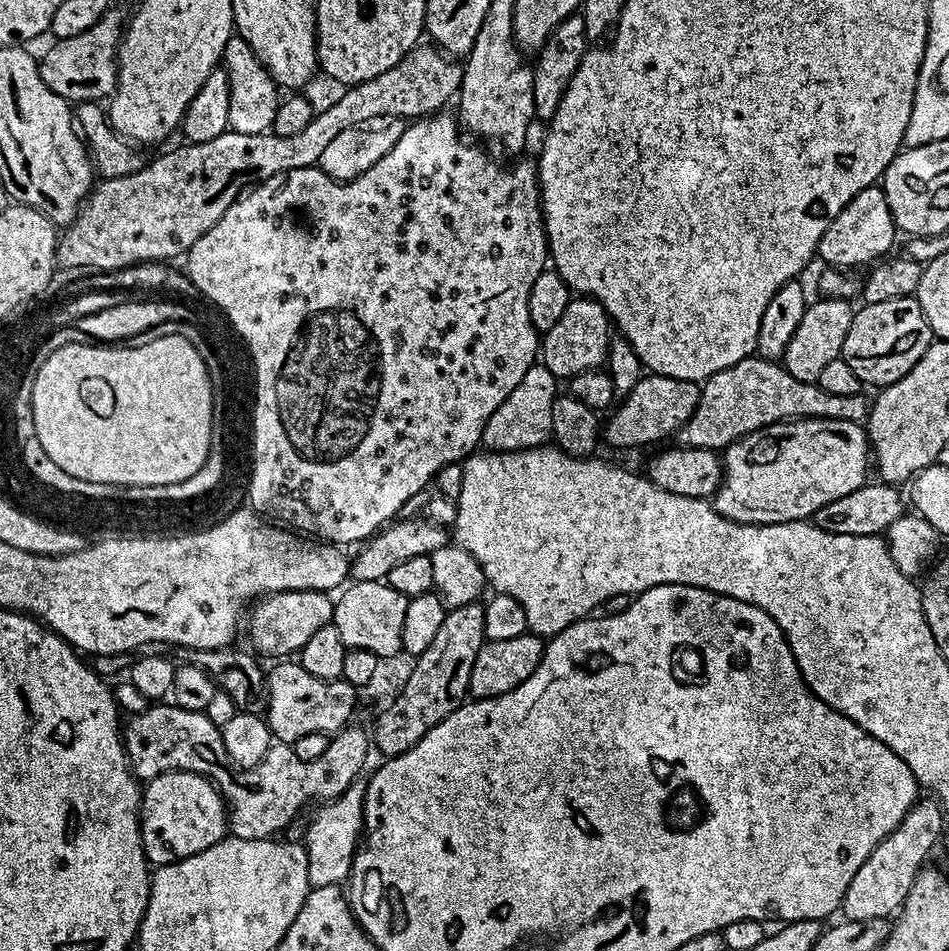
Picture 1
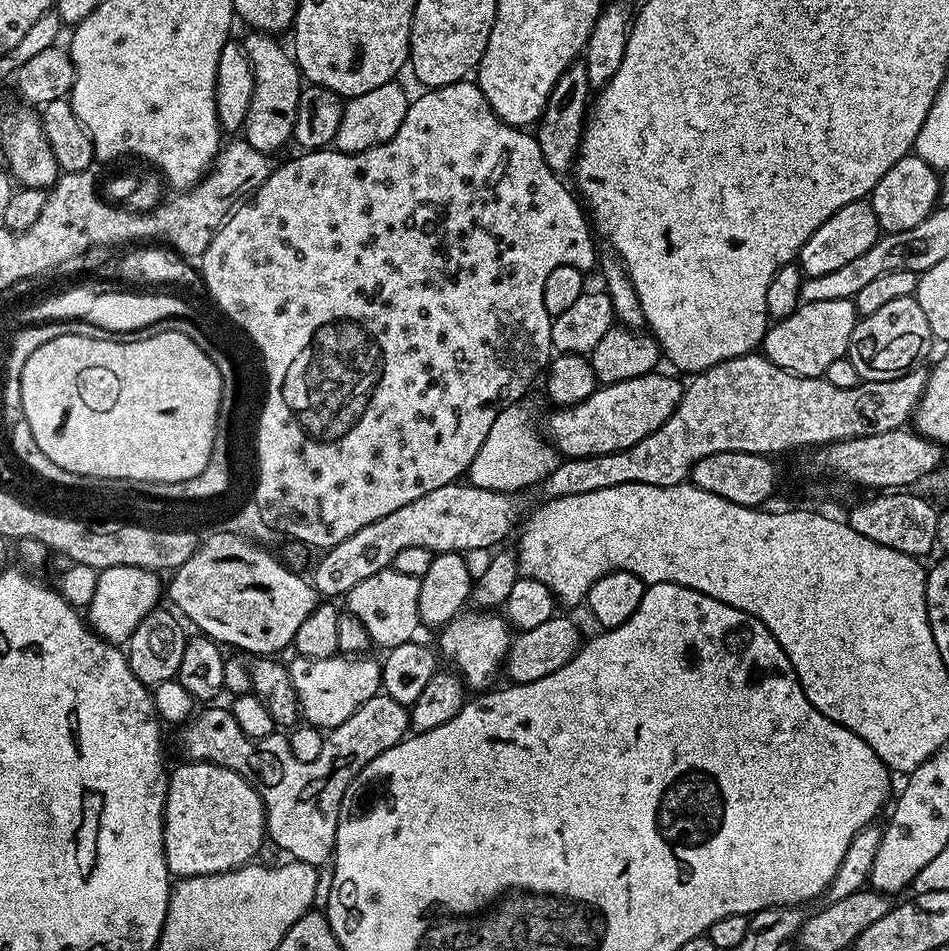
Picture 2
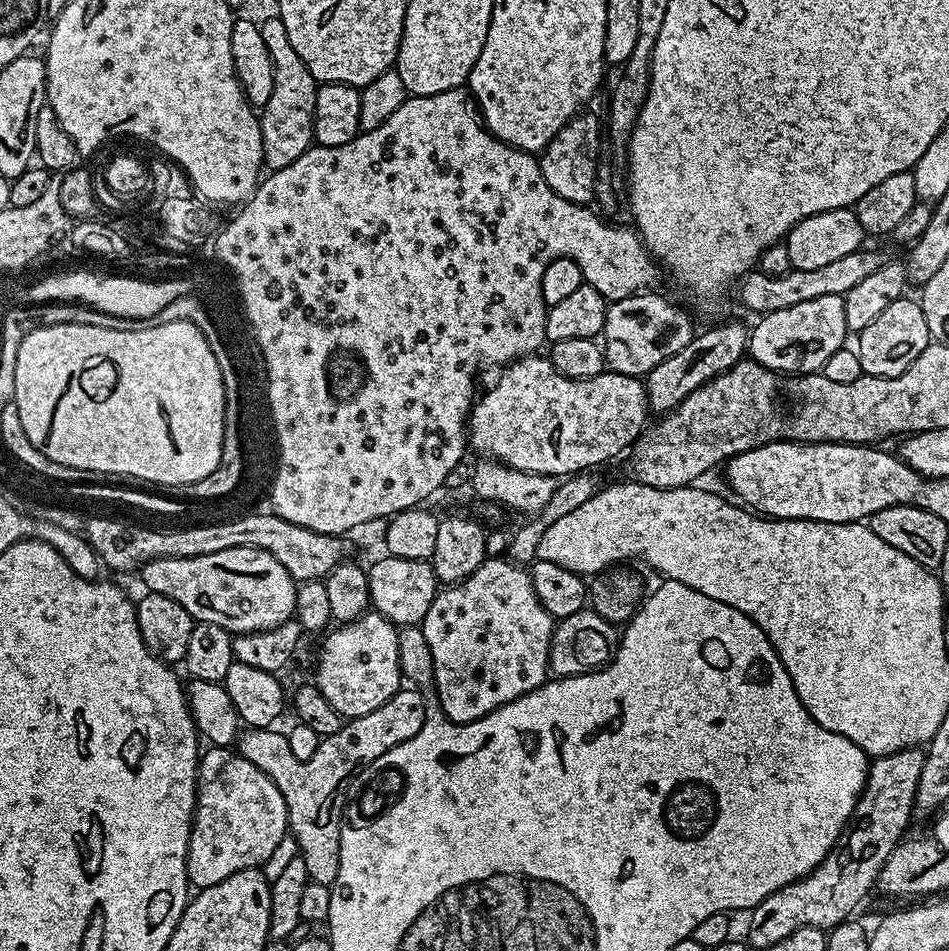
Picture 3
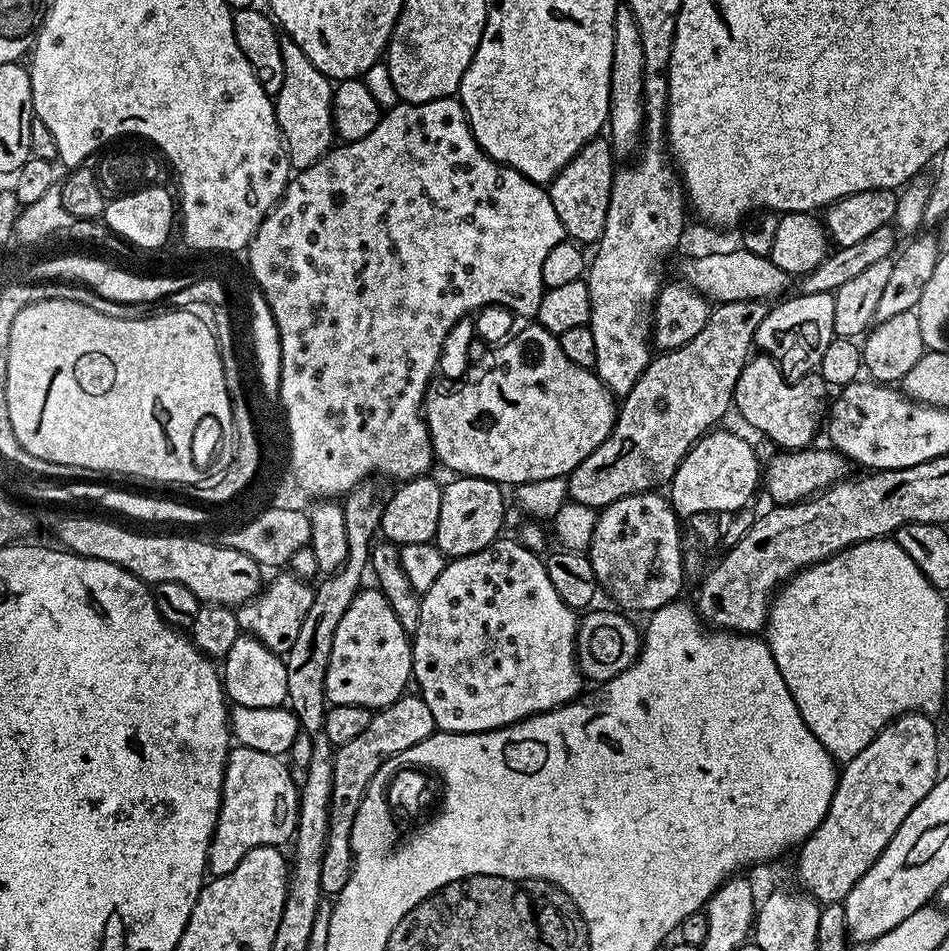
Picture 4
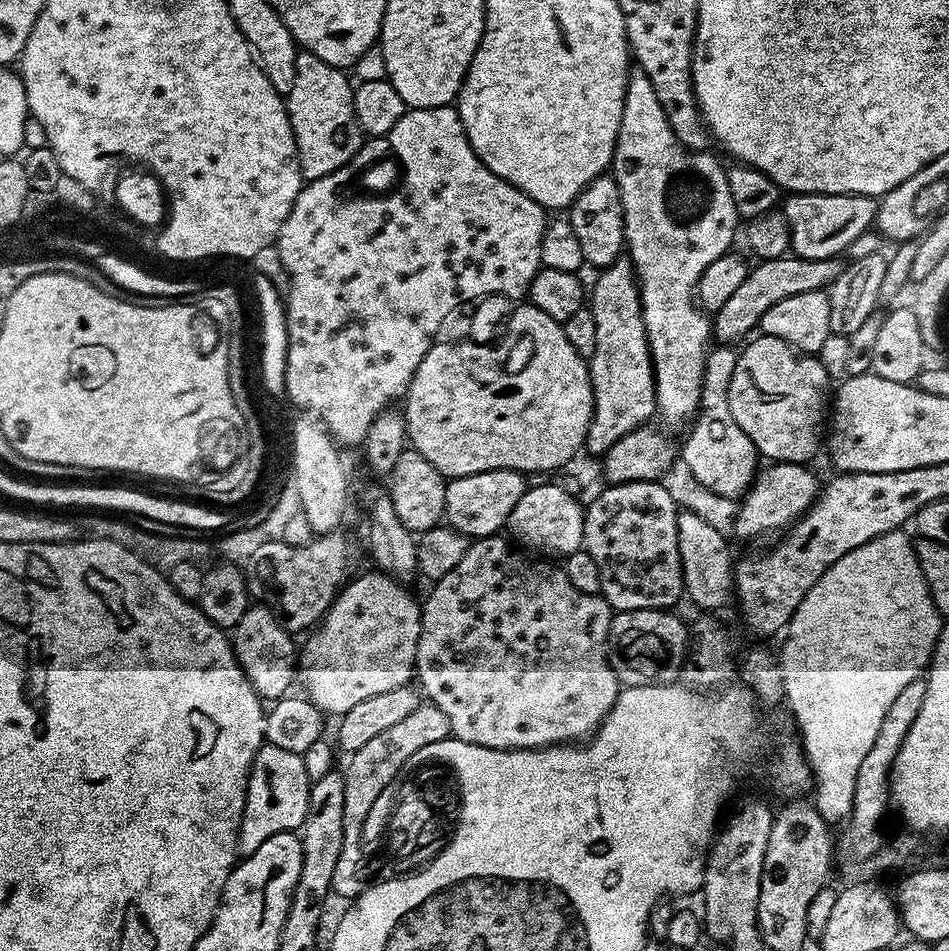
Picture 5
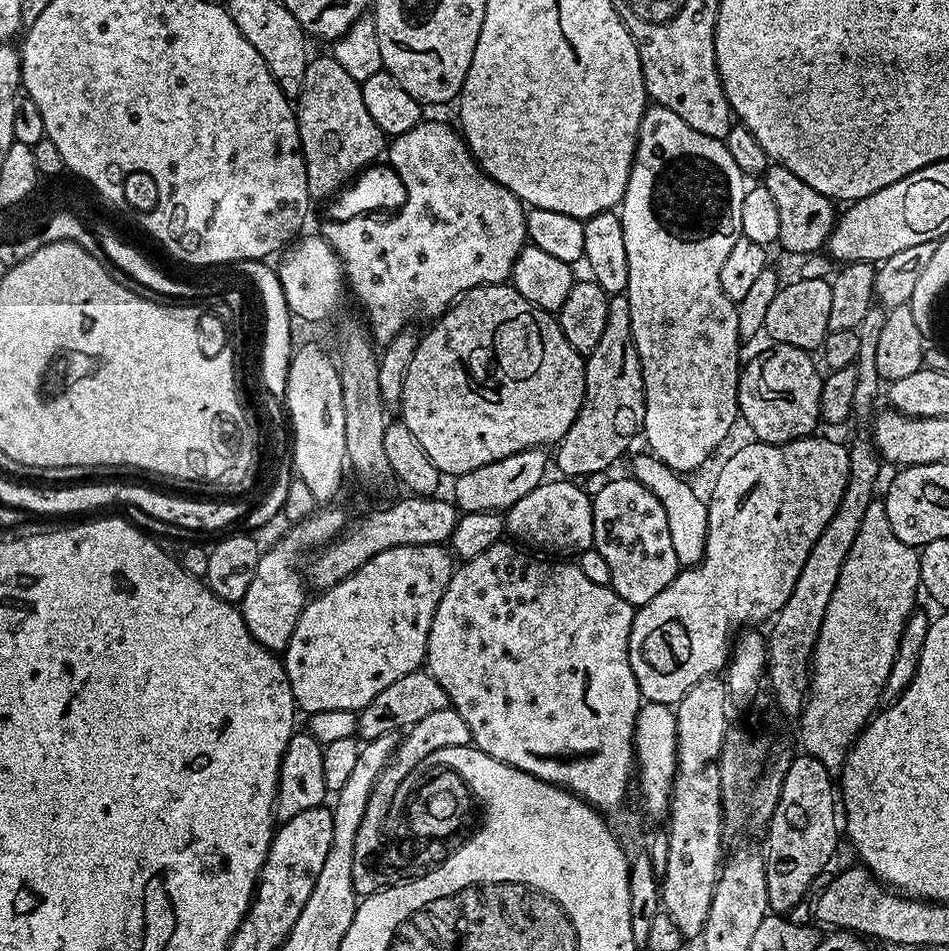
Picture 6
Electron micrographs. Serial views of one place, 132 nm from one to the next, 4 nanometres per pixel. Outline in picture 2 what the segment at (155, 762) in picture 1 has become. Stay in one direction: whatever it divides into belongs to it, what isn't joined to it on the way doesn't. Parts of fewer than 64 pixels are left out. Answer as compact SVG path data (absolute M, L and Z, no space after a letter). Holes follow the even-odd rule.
M377 694L374 698L370 698L370 702L362 702L362 706L358 706L358 710L354 710L354 714L350 714L350 718L346 718L342 730L332 730L324 737L324 745L322 746L322 754L318 754L318 758L314 758L314 762L298 762L298 758L294 758L294 754L288 745L288 736L284 734L273 734L266 738L250 738L242 730L242 726L238 726L238 722L234 722L234 714L227 707L212 708L216 706L208 706L205 712L197 711L194 718L179 725L180 731L180 748L185 752L189 761L205 760L208 764L217 764L218 766L226 766L226 770L234 770L242 778L246 778L246 782L250 782L250 786L254 786L254 790L262 798L264 803L264 827L266 836L269 841L272 840L284 852L289 852L287 855L294 860L301 860L307 864L324 866L331 861L336 850L336 831L338 830L338 814L342 806L342 794L346 794L346 786L350 786L350 782L356 777L361 770L374 758L378 758L378 754L382 754L386 750L390 750L401 740L405 739L410 732L410 712L405 705L399 704L394 698L390 698L386 694Z

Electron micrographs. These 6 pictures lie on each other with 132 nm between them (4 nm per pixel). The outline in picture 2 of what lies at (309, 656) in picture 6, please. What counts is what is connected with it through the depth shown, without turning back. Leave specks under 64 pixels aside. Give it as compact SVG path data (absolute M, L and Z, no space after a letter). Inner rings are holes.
M337 654L330 658L306 658L296 655L292 664L288 665L288 673L298 694L301 717L313 728L343 729L346 718L350 718L350 714L354 714L354 710L358 710L362 702L370 702L370 698L374 698L381 691L381 661L371 660L372 658L368 654Z

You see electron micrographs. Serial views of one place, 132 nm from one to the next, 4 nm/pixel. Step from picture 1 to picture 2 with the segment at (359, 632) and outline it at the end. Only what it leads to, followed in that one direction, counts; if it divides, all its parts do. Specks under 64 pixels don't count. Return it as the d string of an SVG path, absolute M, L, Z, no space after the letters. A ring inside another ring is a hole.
M387 568L386 570L382 570L378 574L372 575L371 578L365 578L362 582L358 582L358 586L354 586L350 591L346 594L346 601L348 600L348 608L347 611L354 618L358 618L358 622L362 622L362 626L366 626L367 632L370 634L370 638L372 639L373 645L379 646L381 644L381 649L387 650L393 648L394 646L402 646L406 642L410 642L411 640L416 640L418 634L416 631L421 631L422 625L420 623L420 615L418 614L418 590L420 589L420 577L419 576L410 576L408 574L398 574L398 570L394 570L393 568Z

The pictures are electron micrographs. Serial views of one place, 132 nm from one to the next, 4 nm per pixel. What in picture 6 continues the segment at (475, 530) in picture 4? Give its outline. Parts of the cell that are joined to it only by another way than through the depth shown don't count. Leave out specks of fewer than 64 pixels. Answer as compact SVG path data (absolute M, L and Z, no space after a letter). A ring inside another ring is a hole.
M543 447L527 448L518 454L510 454L498 462L478 466L466 474L451 481L451 499L461 513L465 512L498 512L510 509L520 498L526 497L545 479L544 471L550 468L550 456Z

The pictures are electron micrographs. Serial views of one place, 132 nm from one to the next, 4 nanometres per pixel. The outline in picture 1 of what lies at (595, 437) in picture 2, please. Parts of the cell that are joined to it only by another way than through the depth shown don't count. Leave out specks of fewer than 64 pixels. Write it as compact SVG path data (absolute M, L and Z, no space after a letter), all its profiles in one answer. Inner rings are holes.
M644 374L637 385L630 390L630 394L624 400L619 401L611 409L612 417L606 420L602 428L602 436L616 448L632 448L635 444L656 444L659 440L664 440L668 435L679 433L680 428L688 421L690 414L698 406L701 385L694 380L679 380L669 376L658 376L655 374Z

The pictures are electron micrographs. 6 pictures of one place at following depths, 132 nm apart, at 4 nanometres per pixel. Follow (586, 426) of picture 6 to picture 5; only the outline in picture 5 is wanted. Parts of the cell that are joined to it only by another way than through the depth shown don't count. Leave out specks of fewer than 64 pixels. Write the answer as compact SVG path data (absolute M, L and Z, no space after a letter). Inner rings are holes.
M621 258L610 267L603 269L599 273L600 276L596 280L596 285L591 285L590 288L590 307L594 314L594 322L598 325L598 335L594 341L594 354L588 360L588 373L592 379L592 421L588 427L588 439L586 441L587 451L597 452L597 454L603 454L608 452L612 446L620 438L626 438L626 434L630 434L635 428L643 428L649 423L648 420L651 416L657 415L656 411L656 374L652 370L652 351L648 345L648 334L646 332L646 326L644 325L644 314L642 308L642 302L640 301L640 286L636 283L636 270L632 266L632 261L627 258Z

